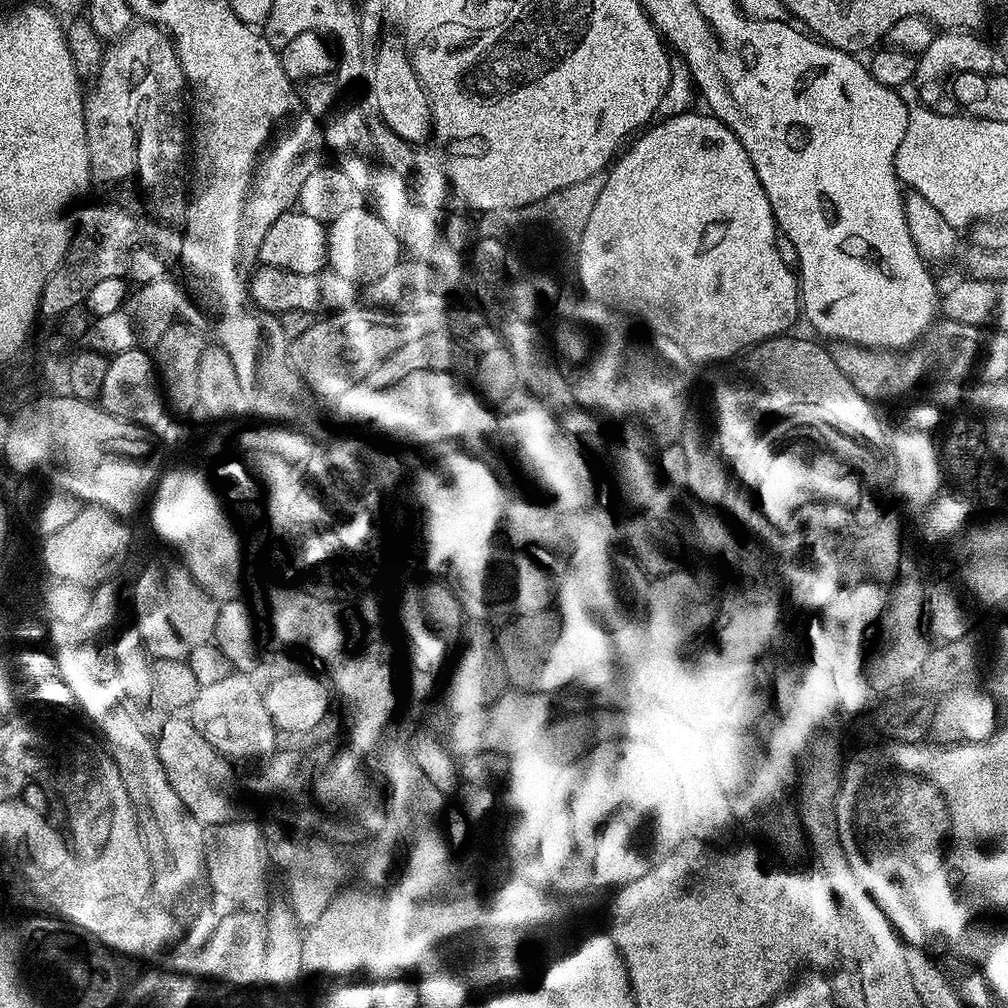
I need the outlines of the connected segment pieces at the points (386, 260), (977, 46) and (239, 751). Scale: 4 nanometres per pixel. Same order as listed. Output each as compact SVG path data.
M353 202L350 210L327 225L327 230L327 267L333 268L358 286L367 286L382 278L382 274L389 272L402 259L402 246L398 238L394 238L394 233L386 227L386 222L382 222L382 218L378 218L378 214L363 203Z
M944 30L926 46L926 50L919 53L916 62L915 86L920 95L919 103L926 105L943 116L951 116L957 111L956 96L952 92L952 81L960 72L982 72L985 74L993 71L992 63L997 63L998 56L980 36L975 36L972 30Z
M233 671L210 686L200 686L198 698L186 710L187 719L192 721L194 730L218 750L218 754L228 757L229 761L256 760L267 757L277 747L276 723L266 714L261 689L256 689L253 677L246 672Z

